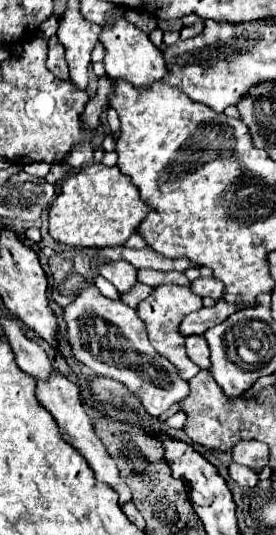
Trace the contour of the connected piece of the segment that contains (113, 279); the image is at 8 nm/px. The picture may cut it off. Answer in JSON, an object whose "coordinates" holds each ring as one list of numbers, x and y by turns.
{"coordinates":[[114,261,100,265,100,275,108,279,118,293,126,293,126,289,132,289,138,283,138,271,128,261]]}

